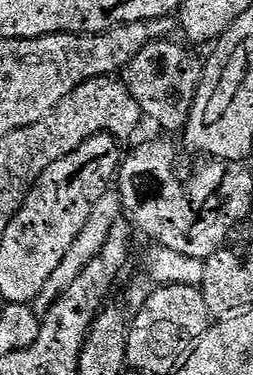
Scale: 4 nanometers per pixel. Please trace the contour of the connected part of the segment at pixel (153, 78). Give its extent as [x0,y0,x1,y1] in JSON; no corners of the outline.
[126,40,204,131]

